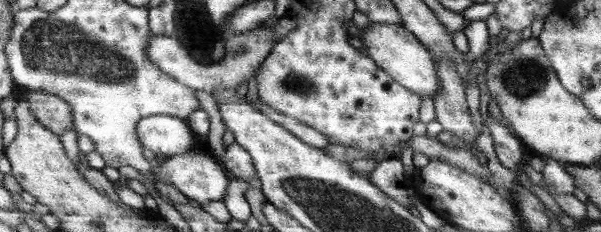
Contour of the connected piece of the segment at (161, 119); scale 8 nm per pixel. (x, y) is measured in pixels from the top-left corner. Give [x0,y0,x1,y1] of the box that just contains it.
[137,115,194,157]

